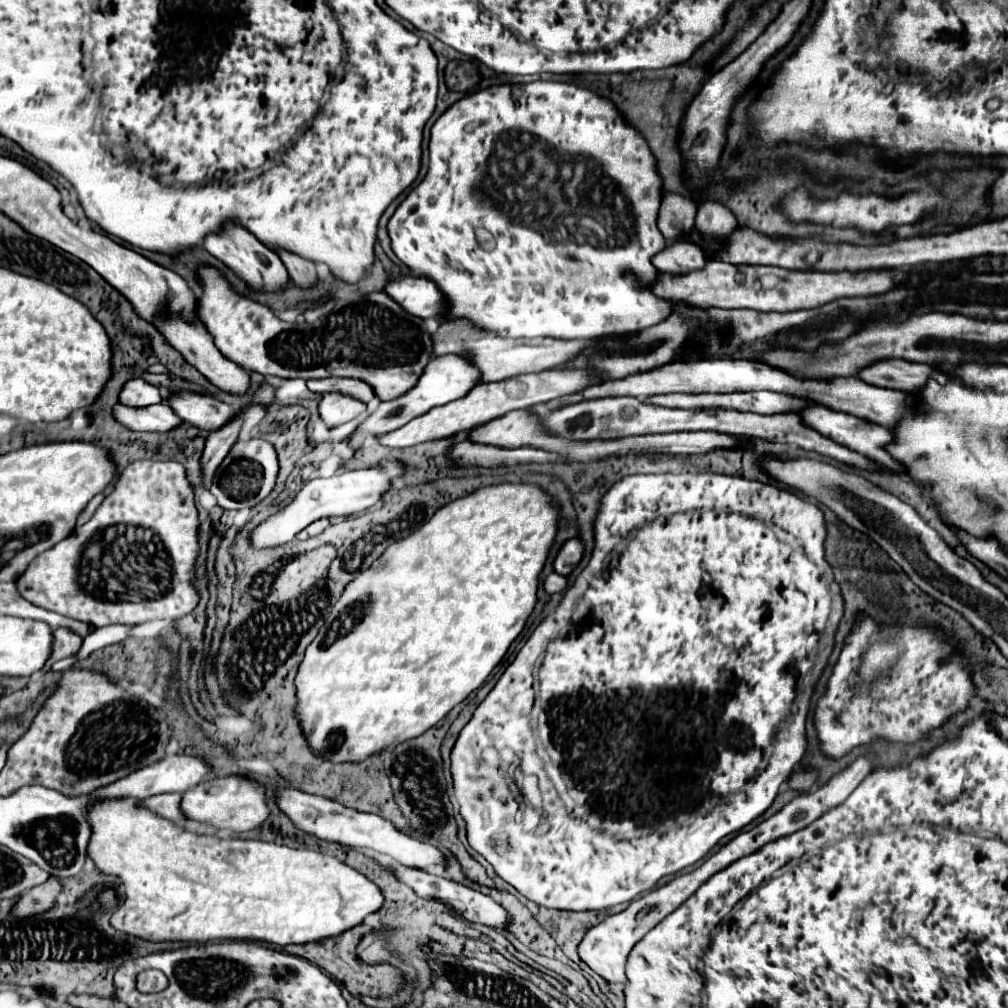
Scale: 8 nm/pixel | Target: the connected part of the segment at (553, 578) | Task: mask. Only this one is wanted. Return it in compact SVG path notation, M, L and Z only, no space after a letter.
M552 572L550 576L546 576L546 580L544 580L544 590L546 590L548 594L562 592L564 588L566 588L566 578L564 578L564 576L560 576L560 574L556 574L556 572Z

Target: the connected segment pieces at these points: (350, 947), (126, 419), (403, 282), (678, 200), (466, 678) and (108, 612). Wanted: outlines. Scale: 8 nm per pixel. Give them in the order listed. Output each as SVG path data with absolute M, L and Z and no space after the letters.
M356 926L356 928L350 928L350 930L346 930L346 932L342 932L342 934L334 936L334 938L324 938L320 942L306 942L306 944L286 946L286 952L288 954L296 954L300 958L306 958L312 964L324 968L338 982L342 982L352 996L360 996L360 994L378 996L378 994L388 994L388 992L396 990L402 984L402 980L400 980L400 972L394 966L388 966L388 964L382 964L382 966L364 966L364 964L358 962L354 950L356 950L362 934L364 934L362 926Z
M156 404L156 406L146 406L146 408L128 408L128 406L114 406L114 416L120 424L134 432L172 432L184 422L174 414L170 406Z
M404 276L386 286L386 294L394 298L408 314L416 314L418 318L436 318L440 320L446 304L434 282L426 278Z
M666 192L666 198L662 198L658 226L668 242L680 240L682 234L688 234L690 230L694 230L696 208L698 204L690 202L690 198Z
M500 484L500 486L484 486L476 492L462 496L444 508L440 508L430 522L426 522L414 534L394 542L384 550L384 554L366 570L359 571L352 582L346 584L342 596L332 606L324 626L318 630L316 638L306 648L306 654L298 666L298 674L294 678L296 684L296 708L294 714L302 726L302 734L314 756L328 760L332 764L342 762L364 762L366 758L386 750L394 742L408 742L418 734L424 734L430 726L436 726L456 704L460 704L470 692L480 688L480 684L488 678L492 668L502 660L508 646L520 634L526 624L526 618L532 614L536 604L538 590L538 574L548 556L548 548L556 534L558 510L552 506L552 500L546 492L530 484Z
M140 460L140 462L128 464L120 472L120 476L118 476L118 480L114 484L114 490L104 498L104 502L98 506L96 514L84 526L78 526L68 538L64 538L54 548L42 552L38 558L34 558L34 562L30 562L30 568L24 570L24 574L14 584L18 586L18 592L22 594L22 598L26 598L28 602L32 602L36 606L42 606L44 610L58 612L62 616L74 618L74 620L88 622L92 626L142 624L142 622L148 622L148 620L178 620L178 618L190 614L196 608L196 604L198 604L198 592L190 584L196 556L198 556L198 514L196 514L196 506L194 506L194 492L190 488L188 480L186 480L184 468L178 462Z

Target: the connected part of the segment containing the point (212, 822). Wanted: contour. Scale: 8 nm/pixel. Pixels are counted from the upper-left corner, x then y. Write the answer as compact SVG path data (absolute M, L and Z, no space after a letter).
M242 776L206 780L194 786L194 790L188 790L186 794L182 794L180 810L188 820L206 824L216 830L232 830L232 832L248 832L258 828L268 818L268 812L270 812L264 802L262 786Z

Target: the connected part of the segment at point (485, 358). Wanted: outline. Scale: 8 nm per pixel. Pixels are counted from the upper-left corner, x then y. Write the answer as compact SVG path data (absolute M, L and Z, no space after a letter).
M464 320L440 324L430 334L430 338L434 338L432 358L442 356L442 354L462 354L464 358L470 358L470 362L474 362L474 366L478 366L478 372L480 372L478 384L500 382L510 376L548 370L550 366L558 366L558 364L564 364L566 360L574 358L574 354L578 354L584 348L584 344L588 344L588 340L564 342L564 340L550 340L550 338L534 338L534 340L498 338L492 332L474 330L470 326L470 322L464 322Z

